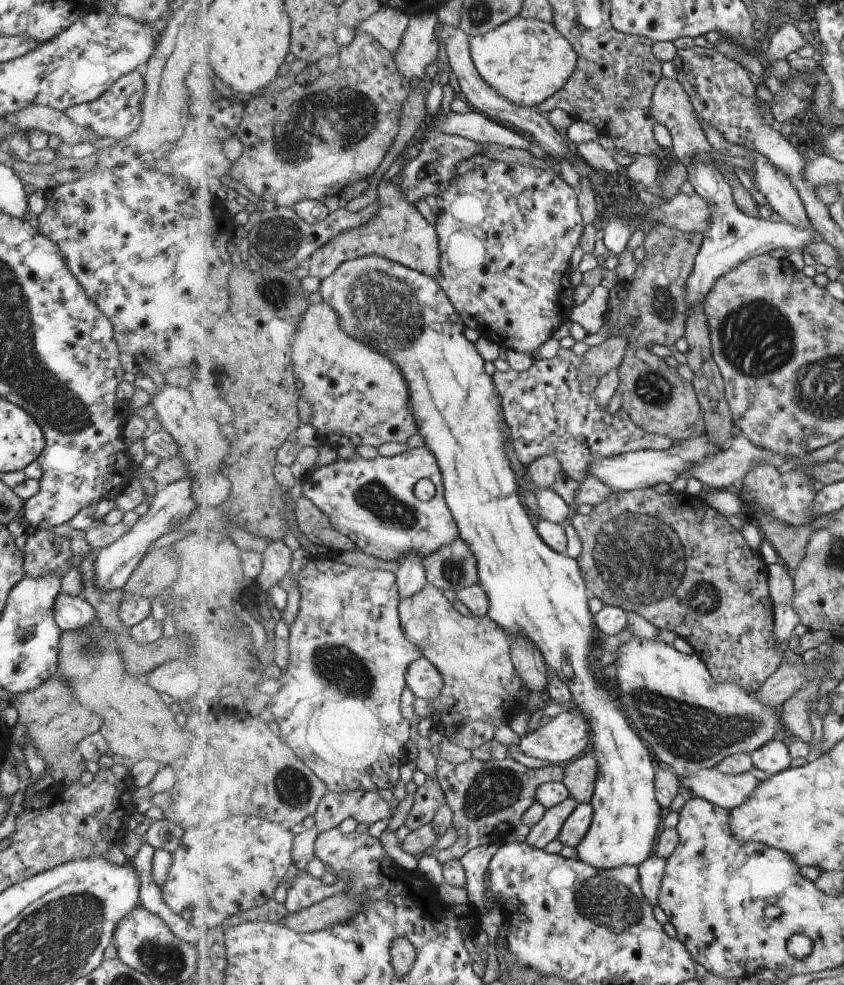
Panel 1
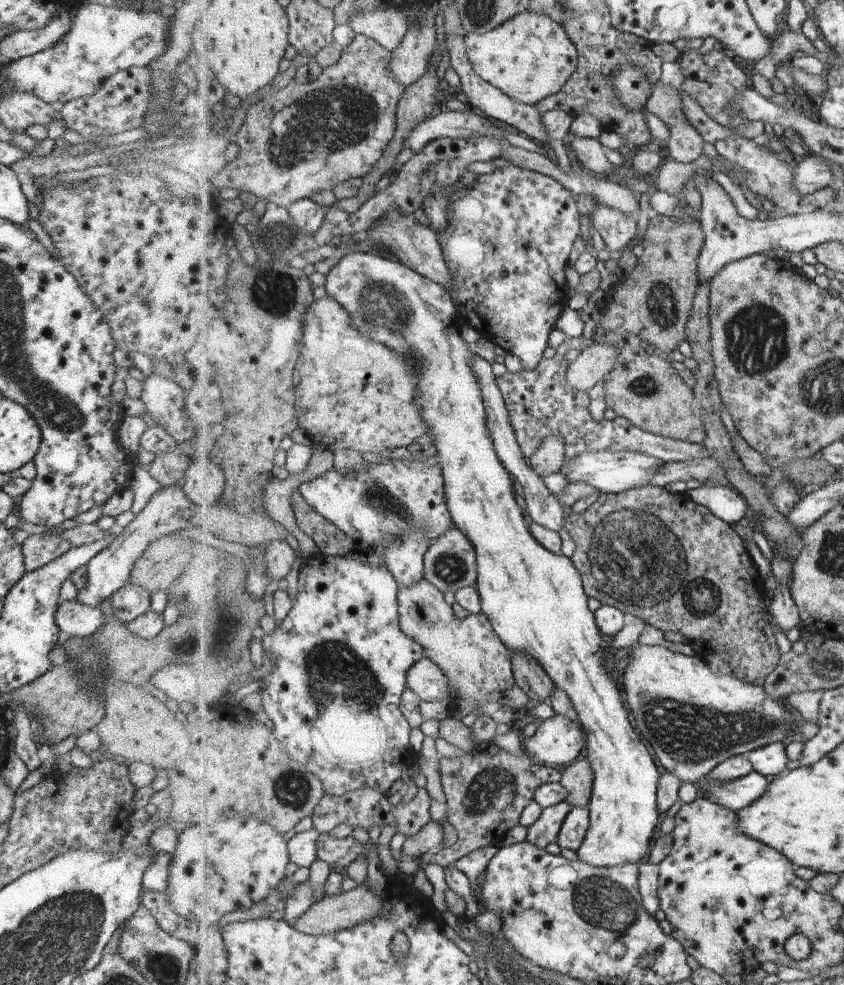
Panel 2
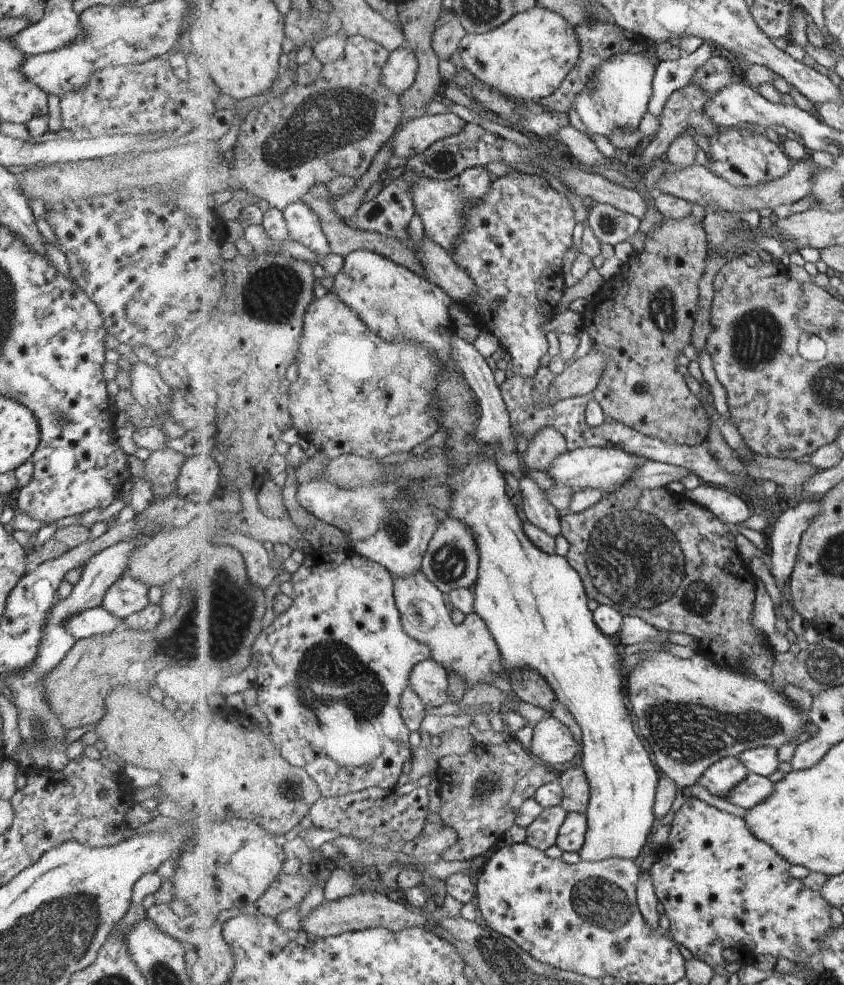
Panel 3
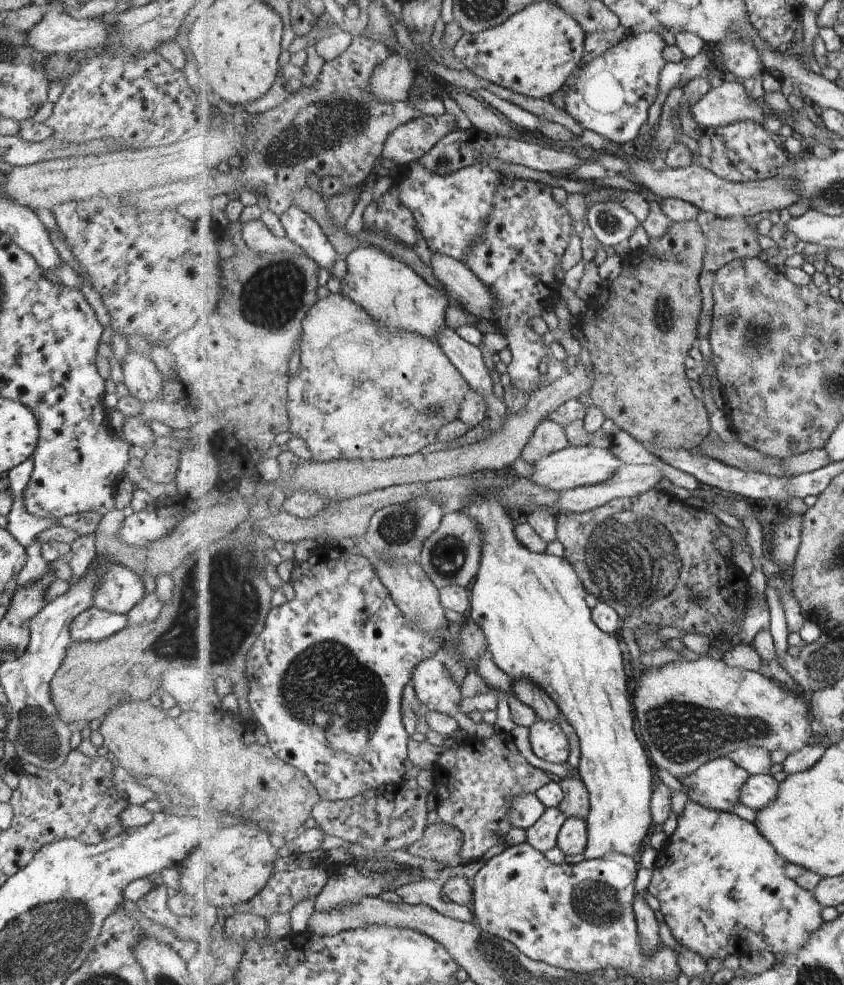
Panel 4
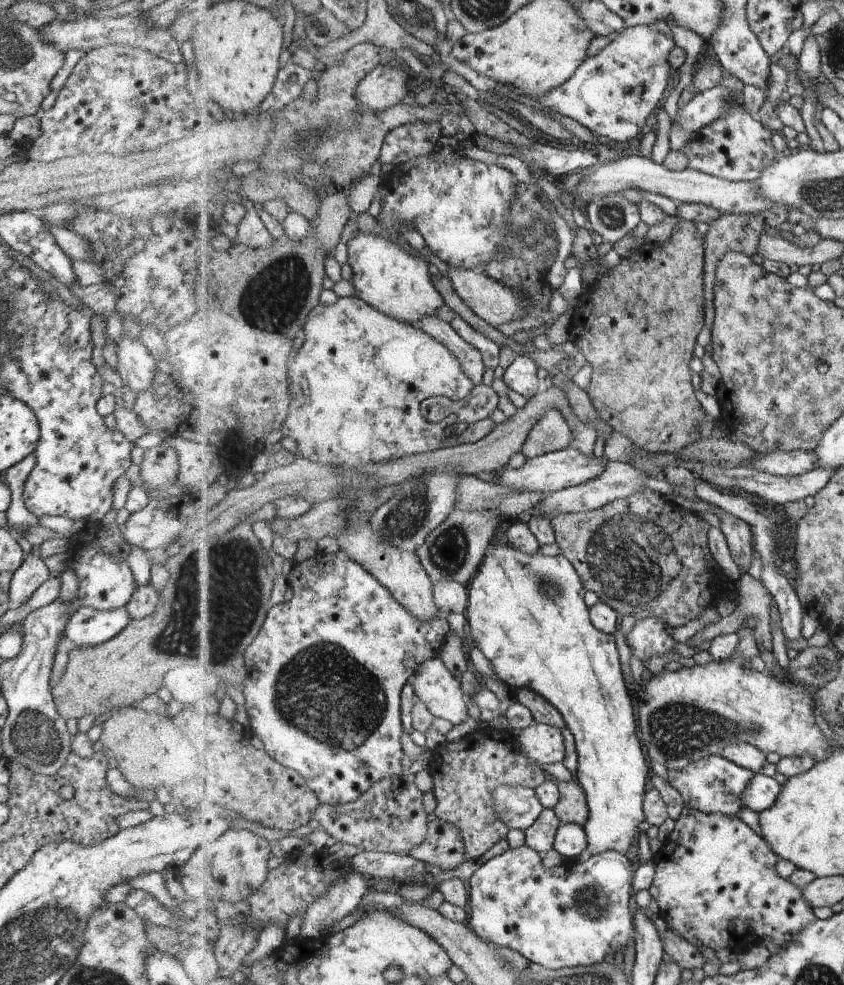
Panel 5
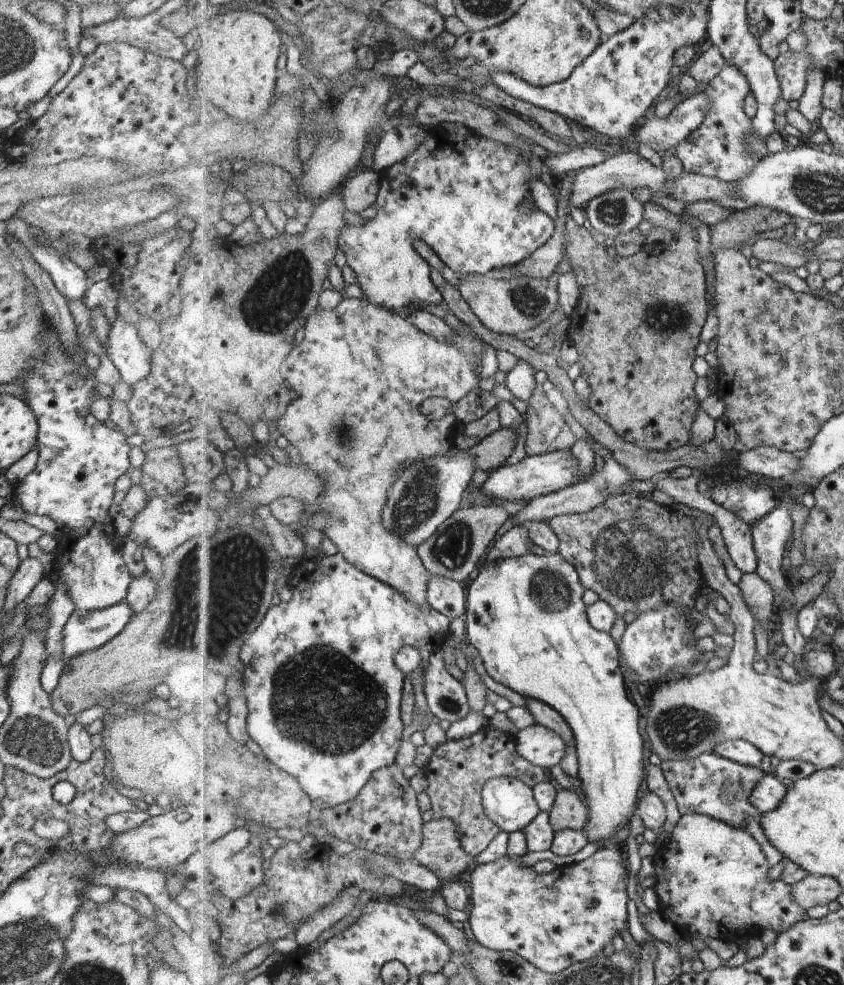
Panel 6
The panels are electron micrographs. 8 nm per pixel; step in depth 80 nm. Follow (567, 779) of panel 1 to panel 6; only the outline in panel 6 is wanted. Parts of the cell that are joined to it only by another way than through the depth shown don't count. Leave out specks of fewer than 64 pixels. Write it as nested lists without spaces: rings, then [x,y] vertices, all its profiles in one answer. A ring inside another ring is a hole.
[[[558,786],[558,795],[550,810],[550,819],[555,832],[566,828],[584,830],[590,812],[581,791]]]

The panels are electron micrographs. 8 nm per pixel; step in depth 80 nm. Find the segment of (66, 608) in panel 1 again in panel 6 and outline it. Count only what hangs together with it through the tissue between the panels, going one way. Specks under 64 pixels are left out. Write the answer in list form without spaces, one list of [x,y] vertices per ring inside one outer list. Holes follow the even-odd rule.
[[[123,600],[104,609],[75,609],[62,631],[63,662],[82,652],[93,650],[111,640],[132,617]]]

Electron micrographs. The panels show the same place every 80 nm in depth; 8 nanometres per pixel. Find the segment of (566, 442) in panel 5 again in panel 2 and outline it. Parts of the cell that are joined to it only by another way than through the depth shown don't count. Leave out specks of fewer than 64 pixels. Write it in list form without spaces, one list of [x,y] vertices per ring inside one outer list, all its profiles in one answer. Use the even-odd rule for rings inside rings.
[[[549,437],[528,459],[529,466],[543,479],[561,472],[566,460],[566,448],[559,437]]]

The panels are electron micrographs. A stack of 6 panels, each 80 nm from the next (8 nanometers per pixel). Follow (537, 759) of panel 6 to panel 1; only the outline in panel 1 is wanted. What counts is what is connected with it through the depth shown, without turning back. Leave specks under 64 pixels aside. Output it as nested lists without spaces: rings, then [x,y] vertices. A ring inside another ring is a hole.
[[[575,708],[574,711],[565,711],[557,715],[546,725],[539,727],[531,734],[521,736],[517,747],[524,755],[528,756],[528,759],[540,758],[545,762],[550,762],[551,765],[555,765],[571,762],[573,758],[585,754],[591,748],[592,740],[592,728],[588,718],[579,708]]]

